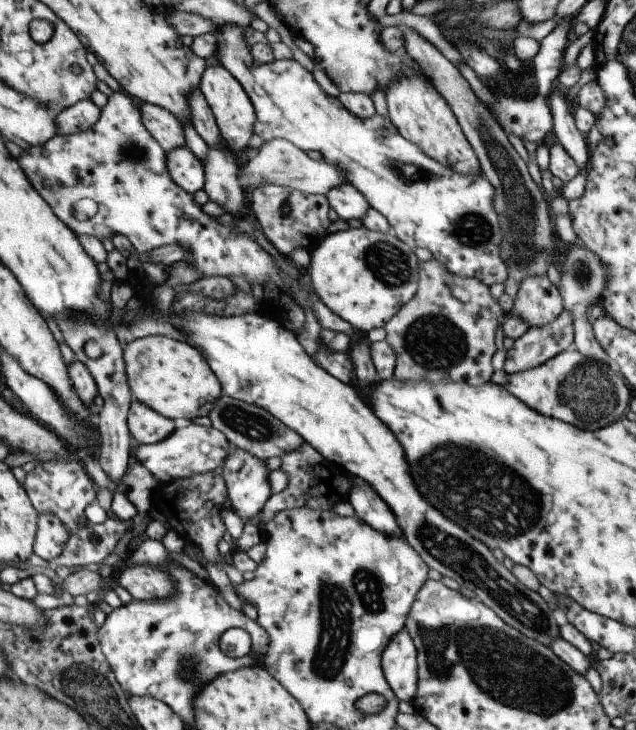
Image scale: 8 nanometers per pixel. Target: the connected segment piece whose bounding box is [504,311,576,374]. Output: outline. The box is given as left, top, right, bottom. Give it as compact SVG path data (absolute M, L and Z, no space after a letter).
M567 311L550 325L532 327L529 332L524 334L523 338L515 342L512 349L508 352L504 370L509 374L515 374L547 364L561 353L575 348L575 335L575 319Z

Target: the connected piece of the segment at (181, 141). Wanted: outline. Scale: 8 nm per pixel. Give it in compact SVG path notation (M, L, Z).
M153 103L144 104L142 110L146 127L168 154L178 148L186 147L188 138L186 138L184 123L178 119L176 114Z

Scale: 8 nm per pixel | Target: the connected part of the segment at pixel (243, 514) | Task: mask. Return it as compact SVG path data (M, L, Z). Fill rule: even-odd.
M235 447L224 463L225 480L233 511L245 521L254 521L263 514L266 504L276 494L272 489L264 460Z

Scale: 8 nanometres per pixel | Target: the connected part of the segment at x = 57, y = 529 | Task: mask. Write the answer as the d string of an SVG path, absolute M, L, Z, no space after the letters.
M42 513L37 535L37 554L46 561L59 558L71 537L66 524L54 514Z

